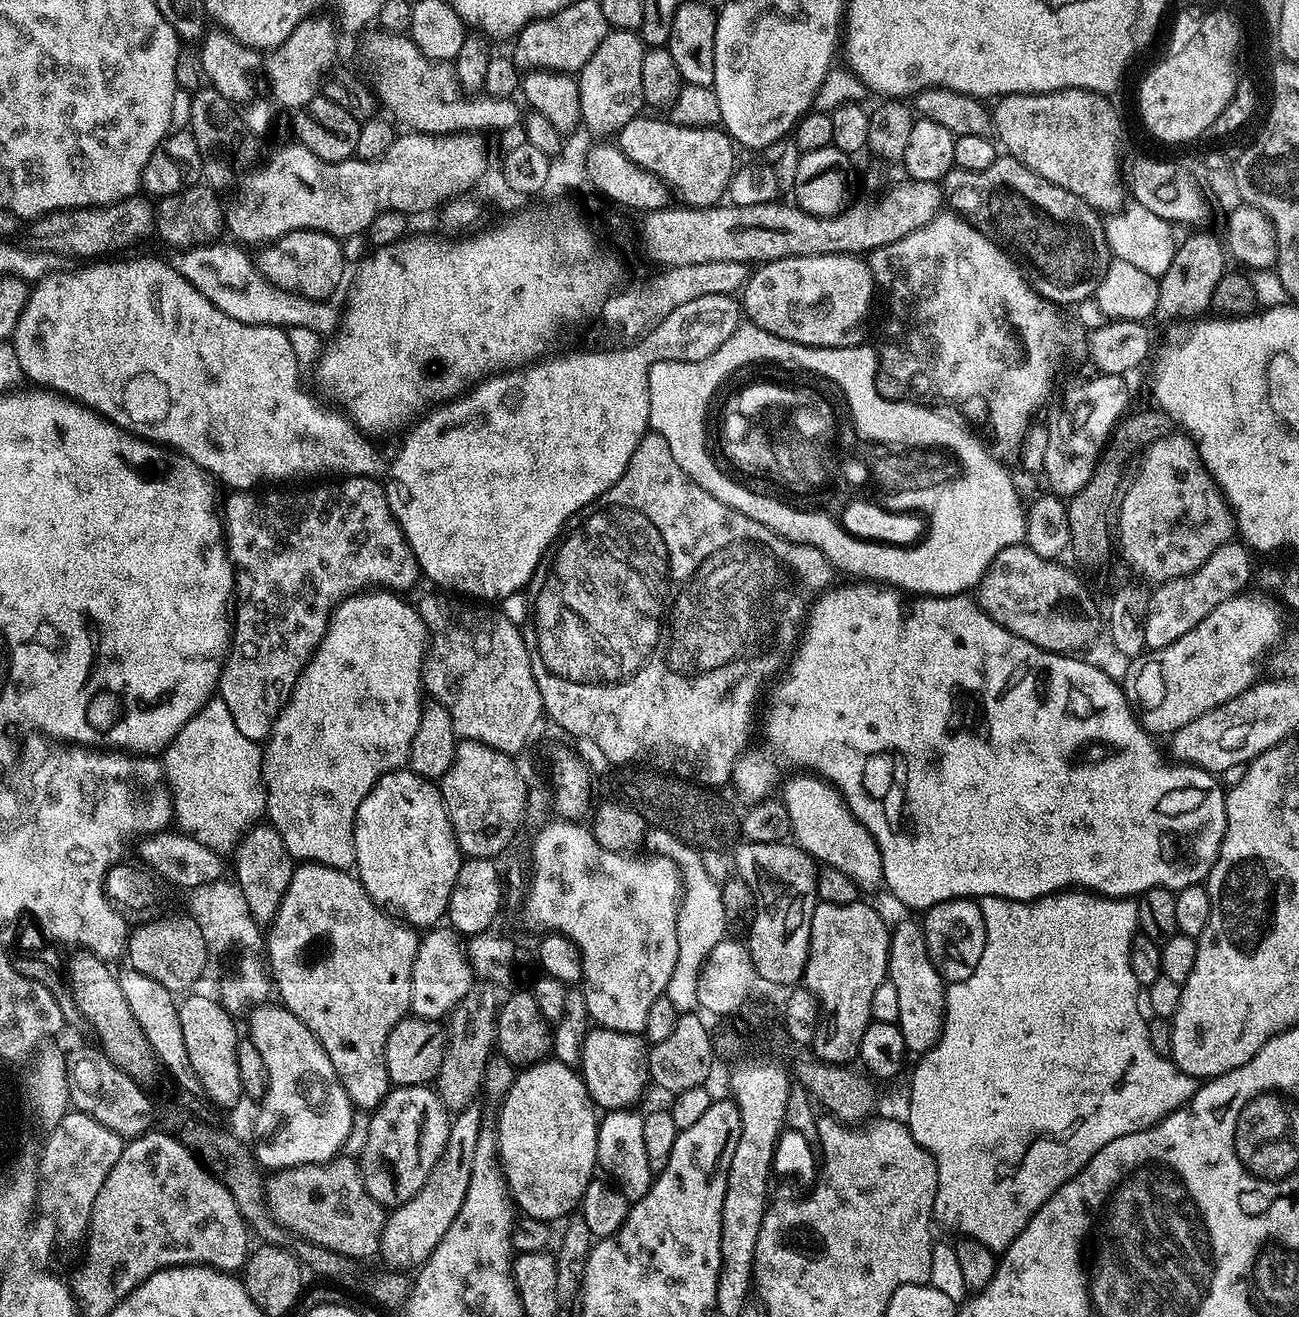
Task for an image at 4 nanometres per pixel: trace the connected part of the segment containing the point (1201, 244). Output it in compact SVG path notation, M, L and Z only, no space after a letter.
M1196 230L1193 236L1188 236L1184 241L1179 241L1173 254L1169 269L1159 277L1160 289L1158 290L1158 304L1155 315L1164 320L1192 320L1203 317L1211 309L1214 298L1214 286L1218 286L1220 279L1226 271L1226 248L1216 236L1208 232Z

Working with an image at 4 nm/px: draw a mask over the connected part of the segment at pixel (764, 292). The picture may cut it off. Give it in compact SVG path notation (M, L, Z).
M845 254L842 256L791 256L781 260L772 260L769 264L759 265L749 275L747 284L742 289L744 296L744 312L749 321L757 324L762 330L774 334L778 338L786 338L795 344L805 344L811 348L855 348L861 343L860 327L864 324L864 319L868 316L868 307L872 304L872 292L874 296L874 285L872 282L872 271L868 269L868 263L856 254Z

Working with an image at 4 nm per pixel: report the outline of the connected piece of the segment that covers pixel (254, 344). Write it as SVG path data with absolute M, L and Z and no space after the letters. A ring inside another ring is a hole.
M108 258L102 262L88 262L83 266L85 268L76 268L73 272L55 272L55 270L49 271L47 274L40 277L31 285L28 300L24 303L24 308L20 311L20 317L18 318L16 325L13 326L12 334L10 337L10 345L12 344L11 351L18 358L18 366L21 373L25 377L28 376L33 385L41 388L49 389L53 392L60 393L61 396L66 396L70 400L76 400L79 404L84 405L86 408L93 408L101 416L105 416L110 422L114 422L118 427L124 428L128 432L132 432L135 436L141 436L143 440L152 440L155 444L162 444L169 448L174 448L176 451L182 453L184 456L190 457L198 467L203 468L209 476L215 478L221 485L229 484L227 487L232 490L252 490L257 487L256 484L259 480L288 480L291 476L320 476L323 472L337 472L337 477L343 478L345 476L370 476L373 478L380 478L385 475L386 472L386 460L380 457L380 452L375 448L375 443L372 443L369 439L366 439L348 419L347 416L341 414L339 411L327 412L322 405L318 404L314 397L308 392L303 392L300 389L300 369L301 365L298 363L294 354L294 349L290 346L290 338L287 331L283 328L271 328L265 324L247 324L246 322L238 322L238 318L230 318L230 314L222 314L222 310L218 310L218 306L214 306L212 303L203 296L197 288L190 286L190 282L183 276L182 273L176 271L175 267L171 263L163 264L160 260L114 260L118 258Z

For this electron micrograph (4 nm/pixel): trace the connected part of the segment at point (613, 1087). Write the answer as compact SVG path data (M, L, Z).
M599 1026L588 1031L581 1046L578 1068L597 1109L628 1110L636 1106L643 1098L644 1091L650 1088L649 1051L643 1035L634 1032L615 1032Z

